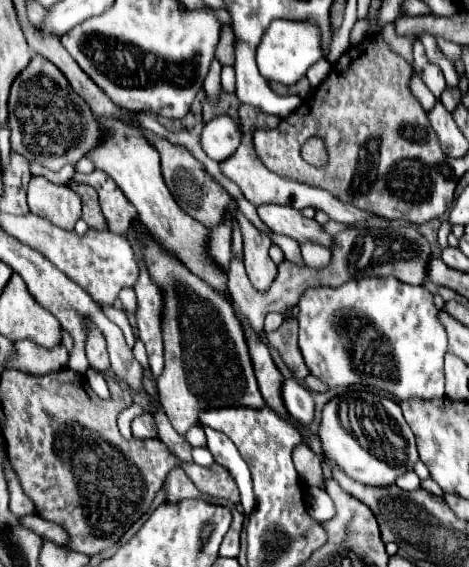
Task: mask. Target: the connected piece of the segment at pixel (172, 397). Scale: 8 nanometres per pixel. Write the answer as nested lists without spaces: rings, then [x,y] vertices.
[[[147,238],[143,244],[143,262],[147,266],[149,276],[153,278],[153,282],[163,294],[161,330],[163,330],[163,348],[165,348],[165,368],[163,374],[157,378],[157,390],[159,390],[159,402],[167,418],[171,420],[173,428],[183,436],[191,426],[195,426],[197,414],[201,410],[219,408],[225,404],[237,406],[239,398],[243,406],[251,406],[251,408],[265,406],[263,396],[259,394],[259,386],[247,352],[241,322],[237,320],[229,302],[217,290],[213,290],[203,280],[193,276],[177,258],[163,252],[161,246],[157,246],[151,238]]]

